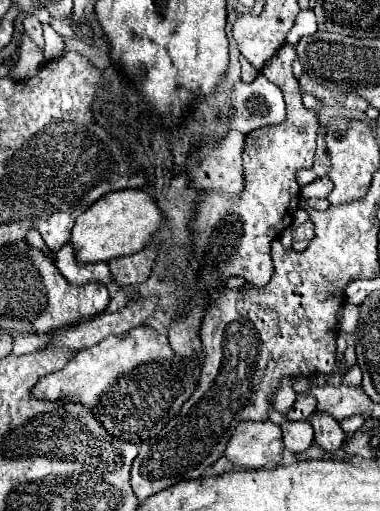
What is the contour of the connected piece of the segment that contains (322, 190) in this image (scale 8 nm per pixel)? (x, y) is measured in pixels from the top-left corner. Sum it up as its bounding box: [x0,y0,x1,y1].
[302,178,332,198]

